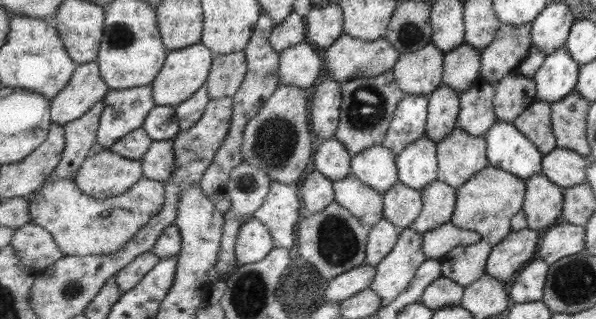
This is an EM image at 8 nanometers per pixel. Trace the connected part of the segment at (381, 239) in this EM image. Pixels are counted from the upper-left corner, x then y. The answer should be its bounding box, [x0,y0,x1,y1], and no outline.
[366,218,401,266]

